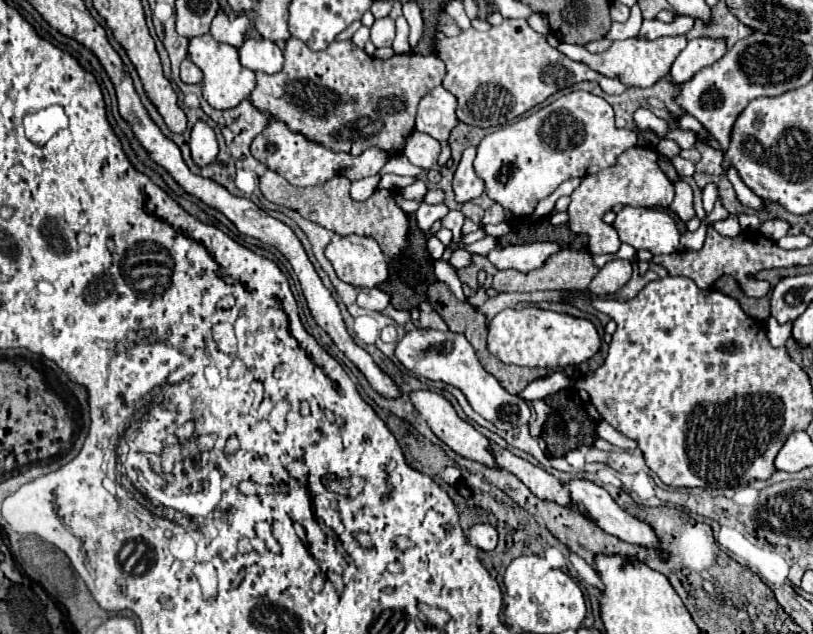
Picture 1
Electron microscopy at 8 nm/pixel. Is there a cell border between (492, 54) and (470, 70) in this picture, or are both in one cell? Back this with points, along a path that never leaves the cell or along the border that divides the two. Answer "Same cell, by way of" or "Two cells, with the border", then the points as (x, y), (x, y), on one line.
Same cell, by way of (481, 61)

